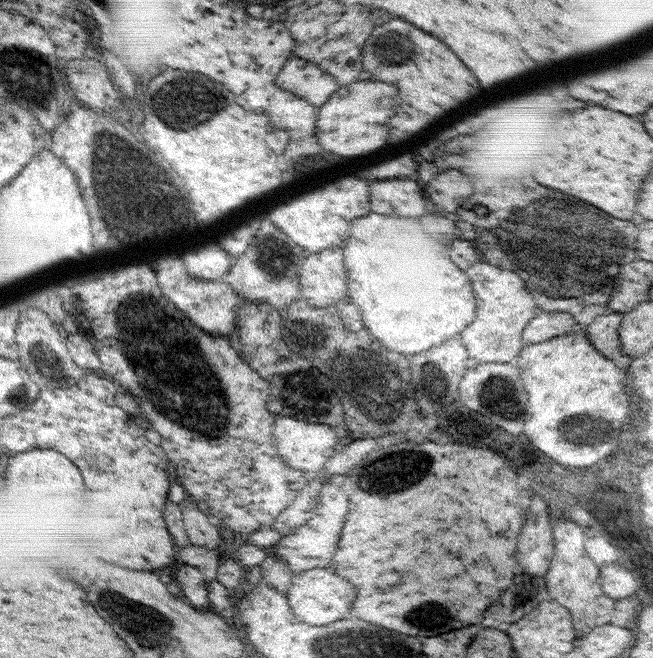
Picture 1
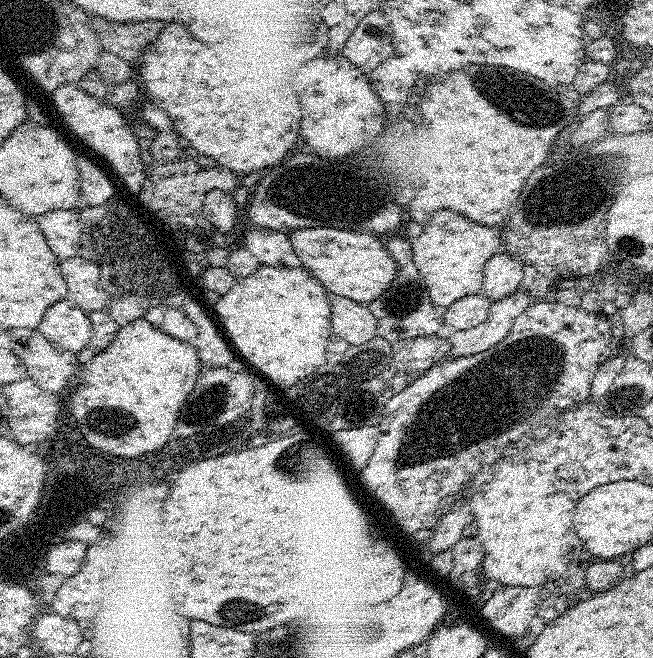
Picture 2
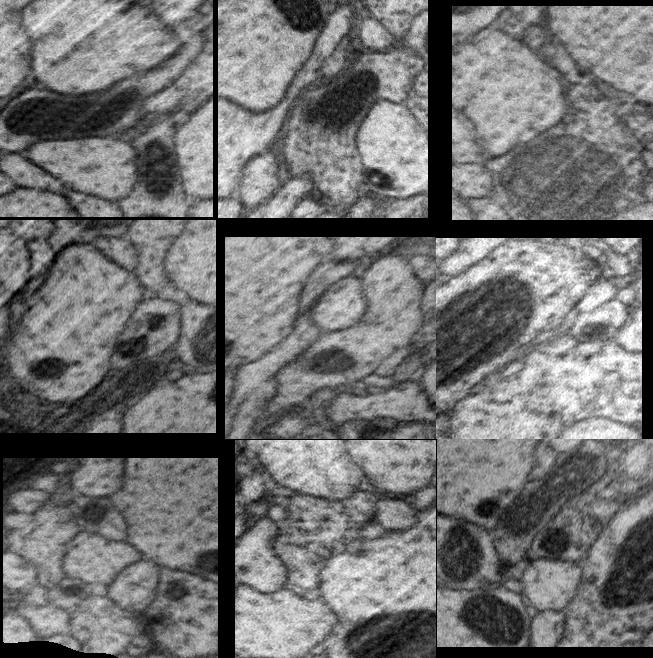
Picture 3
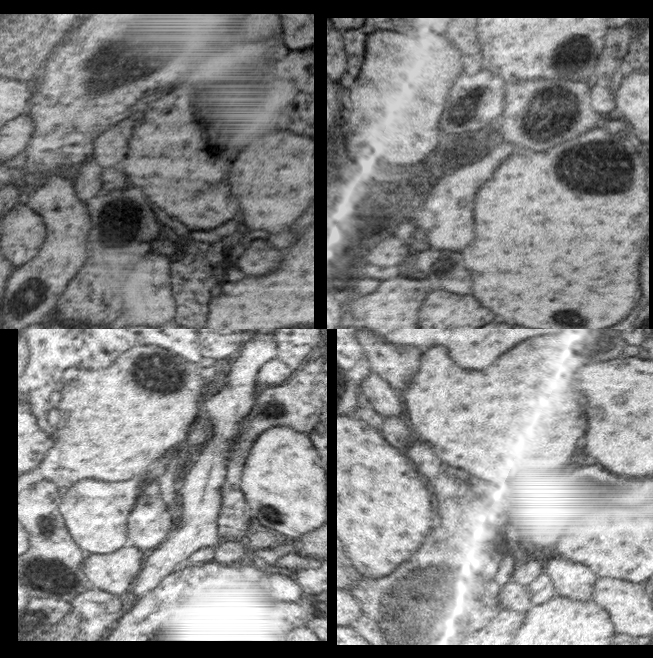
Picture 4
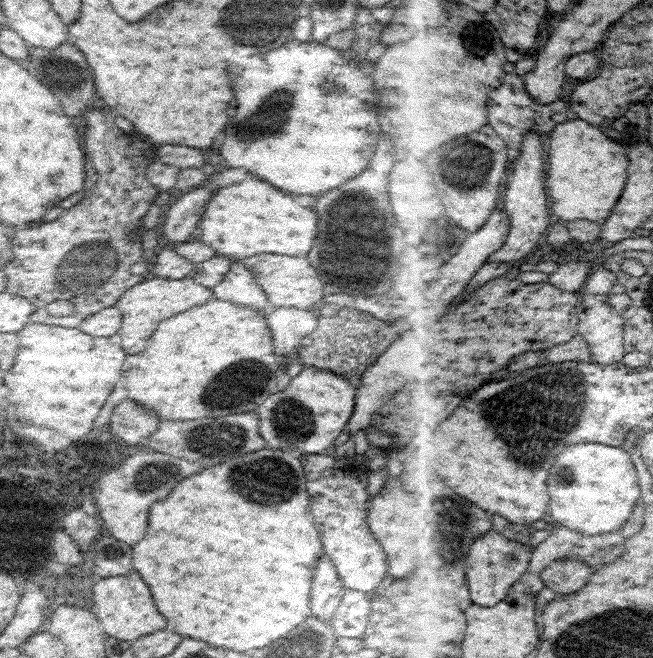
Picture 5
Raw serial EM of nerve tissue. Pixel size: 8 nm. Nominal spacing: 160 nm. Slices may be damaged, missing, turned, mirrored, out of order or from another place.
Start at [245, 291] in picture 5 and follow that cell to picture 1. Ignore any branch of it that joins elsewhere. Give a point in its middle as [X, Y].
[405, 198]

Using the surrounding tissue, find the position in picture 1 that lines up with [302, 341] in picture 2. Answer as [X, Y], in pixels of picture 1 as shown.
[385, 307]

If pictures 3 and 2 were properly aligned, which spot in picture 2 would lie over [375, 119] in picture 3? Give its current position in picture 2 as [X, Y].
[627, 187]

